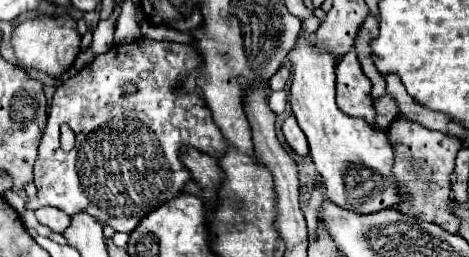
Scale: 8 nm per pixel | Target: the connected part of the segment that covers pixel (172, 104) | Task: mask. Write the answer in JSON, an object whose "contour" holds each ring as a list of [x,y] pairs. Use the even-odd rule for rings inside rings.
{"contour":[[[139,38],[135,44],[115,44],[109,52],[95,56],[95,60],[79,74],[65,80],[55,90],[51,102],[47,130],[39,144],[39,158],[35,160],[37,196],[27,200],[27,208],[37,210],[41,206],[55,206],[69,216],[87,212],[103,226],[131,234],[149,212],[179,196],[185,184],[191,180],[191,172],[179,158],[179,150],[183,146],[191,146],[203,152],[207,150],[209,156],[215,158],[221,158],[227,152],[227,140],[214,123],[213,114],[205,100],[195,92],[179,90],[183,78],[201,66],[203,58],[193,44]],[[141,72],[149,72],[149,76],[141,78]],[[127,80],[137,86],[137,94],[123,98],[121,88]],[[61,124],[67,124],[75,132],[75,148],[71,152],[63,152],[59,146]]]}

